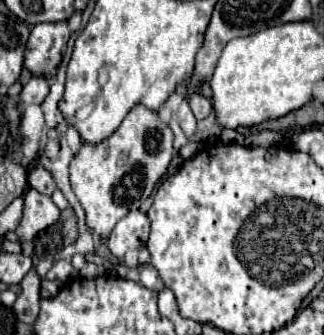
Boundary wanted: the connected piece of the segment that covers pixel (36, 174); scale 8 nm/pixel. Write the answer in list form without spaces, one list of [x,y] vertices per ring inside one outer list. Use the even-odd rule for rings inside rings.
[[[37,165],[35,169],[29,171],[27,183],[29,183],[29,187],[37,189],[43,195],[51,195],[55,191],[55,181],[53,181],[51,173],[47,173],[47,169],[43,169],[41,165]]]

